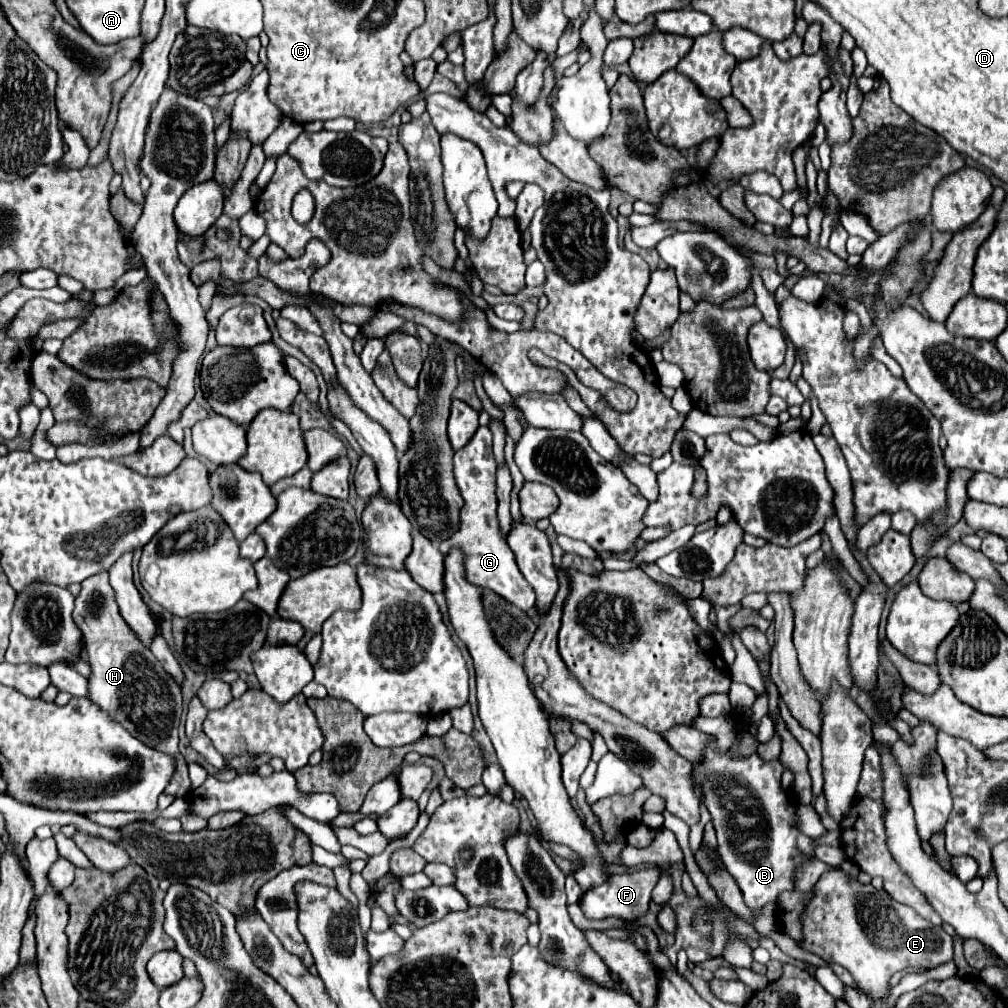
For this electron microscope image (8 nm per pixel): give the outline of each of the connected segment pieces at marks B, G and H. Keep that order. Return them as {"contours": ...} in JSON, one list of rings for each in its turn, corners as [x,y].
{"contours":[[[[711,743],[705,751],[705,761],[701,763],[699,771],[693,773],[695,783],[697,783],[697,793],[707,805],[713,825],[717,831],[717,851],[723,857],[723,865],[731,873],[731,877],[737,881],[739,889],[743,891],[745,903],[751,909],[759,909],[769,901],[775,901],[781,891],[791,891],[793,889],[793,869],[805,861],[805,857],[815,855],[823,863],[835,863],[839,867],[847,857],[843,857],[841,847],[825,847],[819,845],[813,849],[813,841],[799,833],[793,827],[793,799],[781,789],[781,773],[783,767],[779,761],[761,761],[759,755],[751,755],[741,761],[733,761],[729,753],[725,755],[715,755],[715,743]]],[[[479,427],[477,433],[471,437],[471,441],[455,451],[455,479],[459,485],[459,491],[465,499],[465,505],[461,509],[461,527],[459,531],[445,541],[439,551],[443,555],[449,553],[449,549],[457,547],[463,551],[465,557],[465,577],[471,581],[471,585],[489,587],[521,611],[527,611],[535,605],[535,593],[521,575],[515,555],[511,553],[507,541],[499,533],[497,525],[497,497],[495,497],[495,473],[497,463],[493,459],[491,451],[491,431],[489,427]]],[[[101,571],[87,581],[81,583],[81,593],[75,599],[73,621],[81,629],[85,637],[87,657],[91,663],[91,679],[89,679],[89,697],[101,705],[101,709],[109,711],[111,717],[125,727],[135,739],[145,743],[147,747],[159,749],[169,757],[175,757],[175,773],[167,785],[169,795],[187,797],[189,777],[187,763],[179,753],[179,719],[183,711],[183,699],[179,685],[167,675],[161,667],[161,683],[159,683],[159,661],[153,657],[149,649],[145,649],[133,631],[127,627],[123,617],[119,615],[115,593],[109,585],[107,571]]]]}

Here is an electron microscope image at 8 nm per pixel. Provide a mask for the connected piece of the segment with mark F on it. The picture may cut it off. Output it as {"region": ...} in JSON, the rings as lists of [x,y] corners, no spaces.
{"region":[[[643,869],[629,875],[615,875],[605,885],[599,885],[585,893],[579,901],[585,917],[589,919],[605,919],[605,917],[621,917],[621,919],[637,919],[641,917],[651,901],[651,891],[659,881],[659,869]]]}

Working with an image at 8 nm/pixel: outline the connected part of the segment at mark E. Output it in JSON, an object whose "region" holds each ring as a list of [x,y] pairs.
{"region":[[[829,869],[815,883],[813,897],[803,911],[803,941],[799,941],[799,947],[819,955],[829,963],[845,967],[851,973],[859,993],[863,993],[871,1001],[883,1001],[891,995],[889,979],[893,977],[893,973],[903,971],[911,965],[927,965],[927,969],[931,969],[953,959],[953,937],[947,935],[943,927],[931,925],[911,907],[891,899],[885,889],[875,889],[871,883],[865,885],[843,869]]]}

